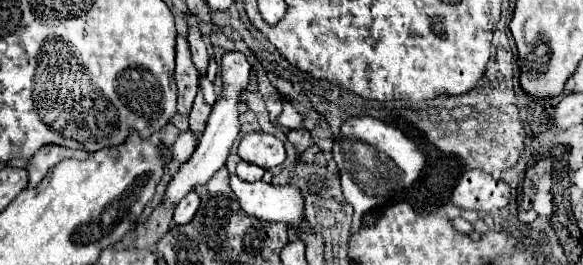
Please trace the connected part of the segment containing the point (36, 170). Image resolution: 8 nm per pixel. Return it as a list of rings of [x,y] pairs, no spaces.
[[[42,146],[30,160],[28,164],[28,184],[30,186],[36,186],[44,176],[46,172],[56,166],[60,160],[64,158],[88,158],[86,152],[82,150],[68,150],[68,148],[62,148],[62,146]]]

